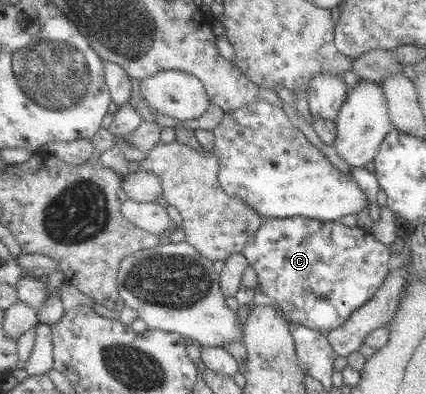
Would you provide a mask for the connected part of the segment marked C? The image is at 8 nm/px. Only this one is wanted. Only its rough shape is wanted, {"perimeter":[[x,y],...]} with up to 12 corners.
{"perimeter":[[265,218],[243,253],[289,323],[340,327],[390,274],[360,225]]}

